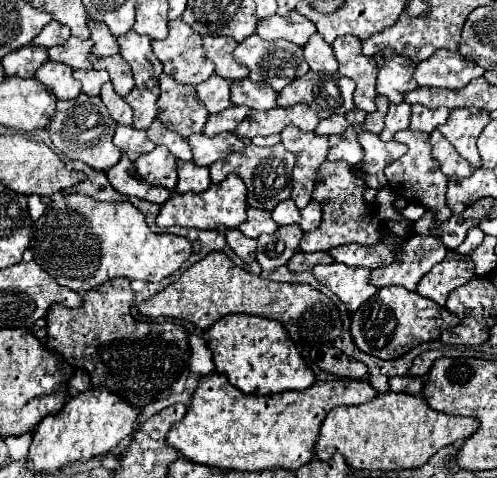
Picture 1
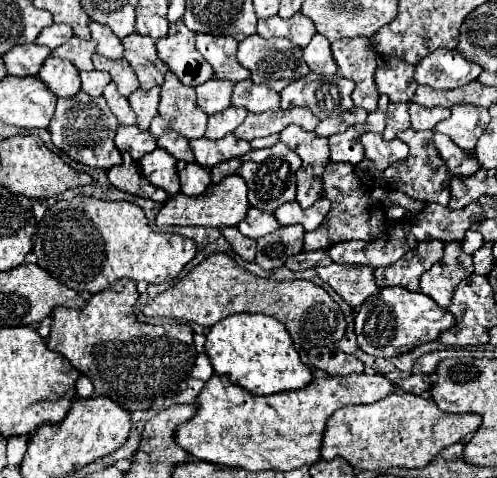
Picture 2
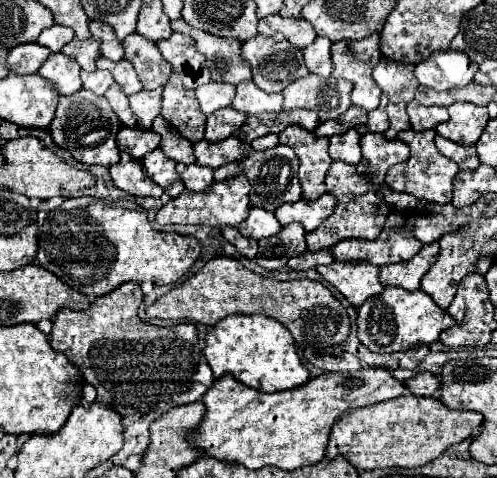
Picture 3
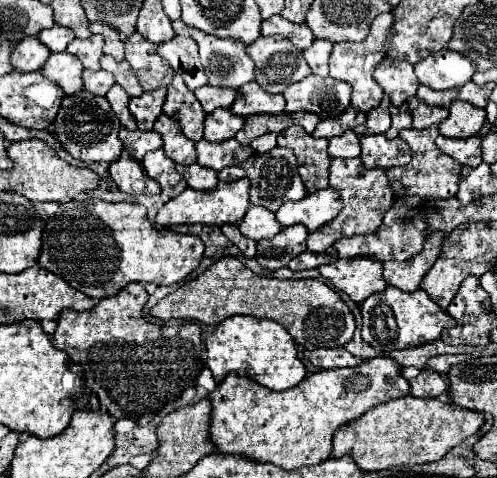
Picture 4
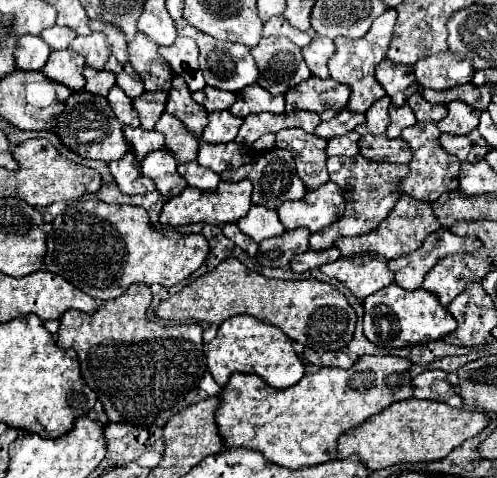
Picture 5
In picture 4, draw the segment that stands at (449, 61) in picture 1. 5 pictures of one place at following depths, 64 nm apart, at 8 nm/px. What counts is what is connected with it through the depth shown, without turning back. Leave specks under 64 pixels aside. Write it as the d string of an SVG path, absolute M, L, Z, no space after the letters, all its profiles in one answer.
M440 50L416 64L416 76L420 84L432 90L460 88L472 80L476 66L468 56L454 50Z

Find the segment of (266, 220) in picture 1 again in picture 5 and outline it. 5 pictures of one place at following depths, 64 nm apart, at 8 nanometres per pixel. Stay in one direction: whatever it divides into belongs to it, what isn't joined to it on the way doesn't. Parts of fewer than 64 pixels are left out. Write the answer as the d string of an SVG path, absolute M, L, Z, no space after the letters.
M252 206L248 214L238 220L238 228L242 230L242 234L250 236L254 242L280 236L286 230L278 220L276 210L260 208L260 206Z

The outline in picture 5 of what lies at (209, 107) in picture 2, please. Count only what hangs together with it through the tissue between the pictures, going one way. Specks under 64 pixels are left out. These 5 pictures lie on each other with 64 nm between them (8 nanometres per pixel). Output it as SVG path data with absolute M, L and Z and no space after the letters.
M206 86L198 92L192 92L194 100L206 110L206 112L214 112L214 110L228 110L232 106L232 100L236 100L234 92L226 92L226 90L216 90L212 86Z

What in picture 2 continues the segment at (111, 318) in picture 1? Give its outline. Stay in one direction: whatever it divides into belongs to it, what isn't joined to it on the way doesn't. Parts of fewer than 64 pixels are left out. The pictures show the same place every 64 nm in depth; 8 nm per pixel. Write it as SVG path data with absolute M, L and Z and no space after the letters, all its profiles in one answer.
M122 278L108 286L102 292L96 292L90 296L84 308L80 310L68 310L62 306L56 306L50 314L50 336L48 336L48 348L54 352L60 352L78 372L86 374L92 384L94 392L106 394L130 412L136 410L148 410L156 406L162 398L168 398L176 394L178 384L182 380L190 378L190 370L196 360L196 350L192 342L192 328L188 324L172 324L172 326L152 326L142 324L136 320L132 306L138 300L136 282Z

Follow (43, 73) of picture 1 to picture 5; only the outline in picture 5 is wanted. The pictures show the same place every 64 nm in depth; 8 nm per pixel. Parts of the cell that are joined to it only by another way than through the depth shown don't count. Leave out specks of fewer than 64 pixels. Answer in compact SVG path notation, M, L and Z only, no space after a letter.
M60 50L52 52L46 66L42 68L44 76L50 80L56 80L58 84L64 84L72 92L78 92L84 88L84 58L76 56L76 52L70 50Z

